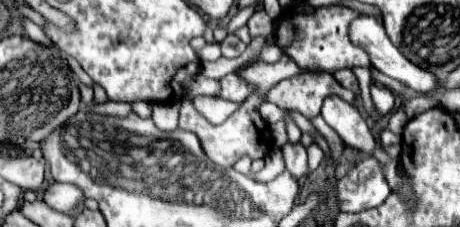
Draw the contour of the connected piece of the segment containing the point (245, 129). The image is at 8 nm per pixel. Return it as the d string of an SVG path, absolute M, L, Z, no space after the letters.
M252 95L250 99L246 99L246 101L242 103L242 107L240 107L238 111L232 113L232 117L226 119L226 123L222 123L222 125L212 125L212 123L208 123L208 119L206 119L204 115L200 115L200 113L194 109L192 99L184 99L184 103L182 103L182 107L180 107L180 129L184 129L184 131L194 131L194 133L198 135L200 143L202 143L202 149L206 151L206 155L208 155L214 163L218 163L218 165L222 165L222 167L232 167L242 155L252 157L252 125L254 125L254 121L264 121L264 119L260 117L260 113L258 113L258 105L260 105L260 103L262 103L262 99L256 97L256 95Z

